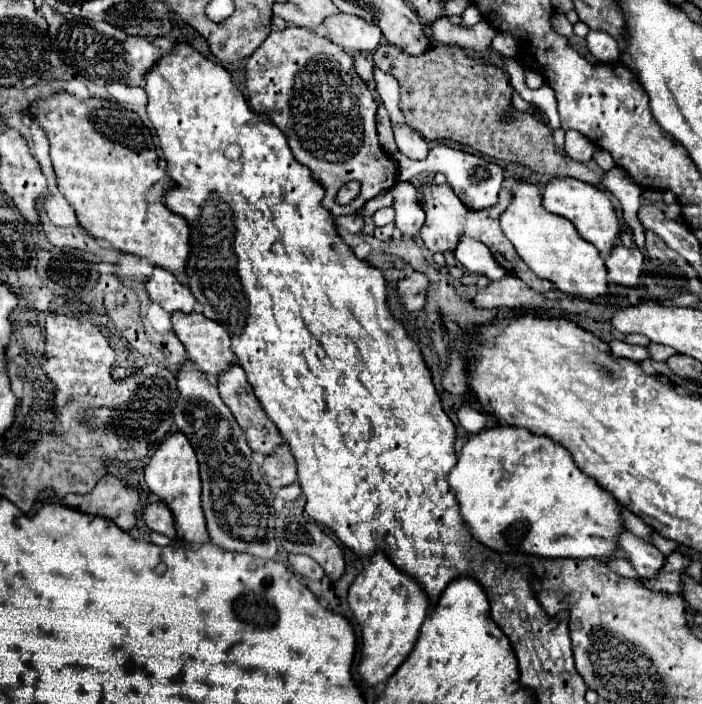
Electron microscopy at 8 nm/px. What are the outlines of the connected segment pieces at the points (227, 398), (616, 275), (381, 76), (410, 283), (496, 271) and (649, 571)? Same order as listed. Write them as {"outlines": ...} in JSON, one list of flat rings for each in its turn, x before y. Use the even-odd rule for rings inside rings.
{"outlines":[[[231,363,231,367,227,367,227,371,223,375,217,377,217,389,219,389,219,395,223,399,223,403,231,409,233,417,237,419,237,423,241,425,241,429,245,431,245,437,247,437,247,443,253,451,257,453,271,453,283,439,281,439,281,433,279,429,275,427,275,423,265,415,259,399,255,397,253,393,253,387,249,385,247,377,245,377,245,371,237,365,237,363]],[[617,245,611,255,605,257,605,265,609,271,609,279,615,285,635,289,639,287,639,279,643,277,645,257,637,247]],[[373,69,373,75,375,75,375,81,377,81,377,91,381,95,381,101,391,117,391,123,393,125,405,125,405,115,403,111,399,111,399,85,397,85,397,79,389,73,383,73,379,69]],[[413,271,405,279,399,281,399,295,401,295,401,305,407,311,419,311,427,303,427,289,429,289,429,279,425,273]],[[461,237,459,247,455,249,455,257,467,271,485,275,489,281,499,281,499,279,507,277,507,269,495,261,491,249,475,239]],[[631,531,619,533,617,549,621,549,625,553,627,561,635,567,639,577,651,579,665,563,665,557,661,555,659,549,655,549,649,541,633,535]]]}

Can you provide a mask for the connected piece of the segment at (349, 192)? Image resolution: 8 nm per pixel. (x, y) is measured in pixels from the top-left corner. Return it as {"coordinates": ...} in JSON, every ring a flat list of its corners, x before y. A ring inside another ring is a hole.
{"coordinates":[[347,183,339,193,337,193,337,203,341,203,341,205,345,205,345,203,349,203,351,199,355,199,357,197,357,193,359,193,359,183]]}

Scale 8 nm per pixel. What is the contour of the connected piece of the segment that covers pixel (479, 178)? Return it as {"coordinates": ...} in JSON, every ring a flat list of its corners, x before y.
{"coordinates":[[445,143,433,145,433,149,427,155,429,171,425,173,443,173,447,177,447,183,453,187,457,197,471,209,485,209,497,203,497,193,503,183,503,169,497,163,487,161,485,157,477,157,473,153,465,153,461,149,449,147]]}

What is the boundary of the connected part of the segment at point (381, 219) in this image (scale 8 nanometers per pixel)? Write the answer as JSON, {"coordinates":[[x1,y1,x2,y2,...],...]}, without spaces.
{"coordinates":[[391,207,379,209,379,211,373,215,373,221,375,221,377,227,383,227,383,225,387,225,387,223,393,223,393,219,395,219,395,213,393,213]]}

